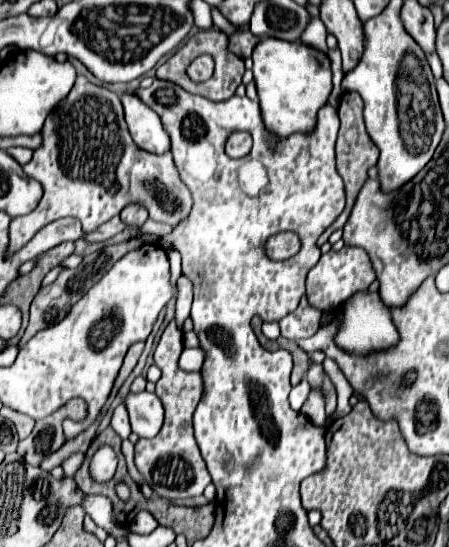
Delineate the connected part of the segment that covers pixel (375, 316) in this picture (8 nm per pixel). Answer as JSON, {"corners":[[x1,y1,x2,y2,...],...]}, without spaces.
{"corners":[[360,292,358,296,352,296,348,302,344,302,338,308,336,318,340,318,340,332,336,334,336,344,352,354,364,356,372,350,384,350,384,348,390,348,392,344,396,344,396,340,398,340,396,326,392,324,392,318,390,318,390,310,386,304,382,304,378,294]]}

